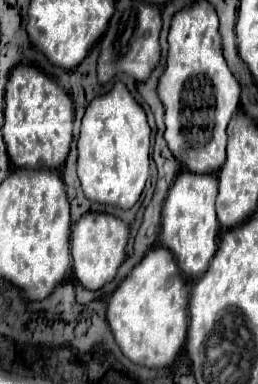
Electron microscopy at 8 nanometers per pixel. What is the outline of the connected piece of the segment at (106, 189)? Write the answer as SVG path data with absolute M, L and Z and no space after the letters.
M119 80L115 86L91 100L81 122L77 142L77 174L85 198L99 204L131 208L149 178L151 160L151 126L141 104Z

